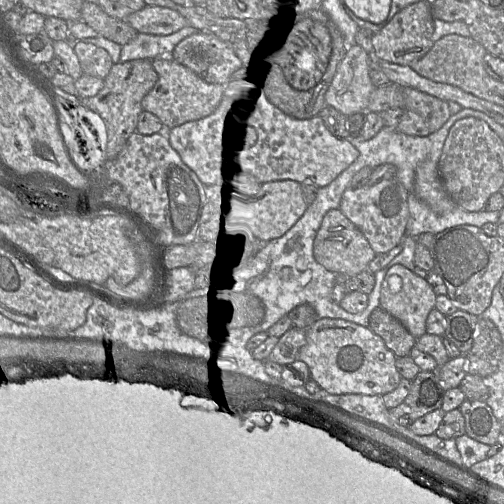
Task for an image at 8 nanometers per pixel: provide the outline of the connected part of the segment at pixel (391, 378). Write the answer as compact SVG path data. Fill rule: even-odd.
M317 318L316 321L306 329L306 343L299 349L298 359L308 365L310 371L309 379L313 379L317 384L330 394L364 394L364 395L384 395L396 389L401 380L401 375L396 368L397 356L385 345L384 340L375 334L370 327L364 327L357 323L338 318Z

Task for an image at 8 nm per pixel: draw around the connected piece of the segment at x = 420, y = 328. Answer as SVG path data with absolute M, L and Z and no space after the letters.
M401 264L393 265L386 273L380 292L380 306L402 323L418 339L426 330L427 316L436 305L436 294L429 282Z

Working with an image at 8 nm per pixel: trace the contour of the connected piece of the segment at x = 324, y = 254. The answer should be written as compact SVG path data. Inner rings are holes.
M340 208L329 210L323 217L313 241L315 260L333 273L357 276L368 269L368 264L376 256L363 233L342 213Z

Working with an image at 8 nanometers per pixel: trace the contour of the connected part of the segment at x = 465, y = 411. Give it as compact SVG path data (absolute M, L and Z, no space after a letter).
M465 399L459 409L465 420L465 433L471 438L489 446L502 438L502 421L494 416L491 407L485 401Z

